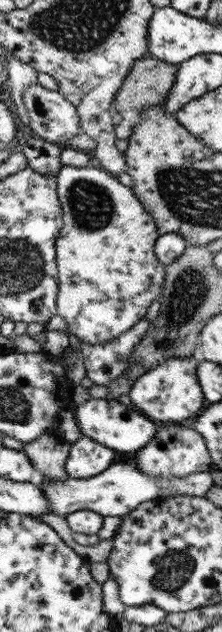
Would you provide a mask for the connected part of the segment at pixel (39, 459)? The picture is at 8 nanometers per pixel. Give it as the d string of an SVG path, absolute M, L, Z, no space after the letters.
M61 435L40 436L38 440L23 445L22 451L29 456L44 479L63 481L69 477L65 471L65 462L71 443L65 441Z

